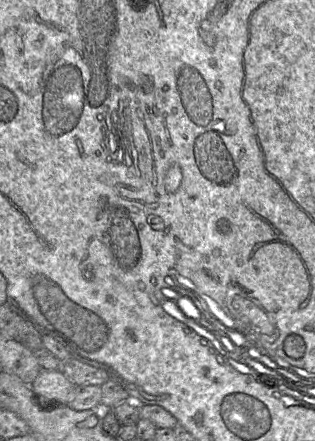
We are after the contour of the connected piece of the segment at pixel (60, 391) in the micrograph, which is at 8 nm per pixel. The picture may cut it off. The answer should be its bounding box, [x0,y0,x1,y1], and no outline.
[30,369,75,405]

